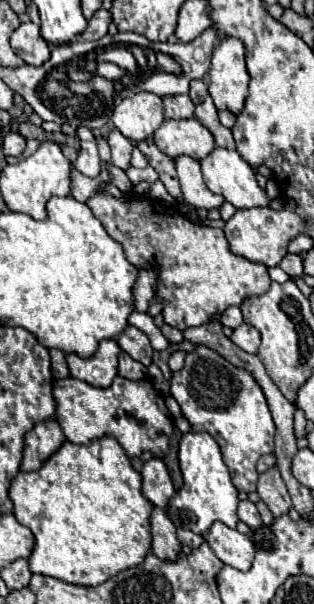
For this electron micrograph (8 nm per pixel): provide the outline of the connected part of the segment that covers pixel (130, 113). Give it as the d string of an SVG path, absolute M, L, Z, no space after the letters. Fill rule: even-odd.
M140 92L124 98L112 114L116 130L120 130L128 140L140 142L150 138L164 122L164 104L160 96L152 92Z

